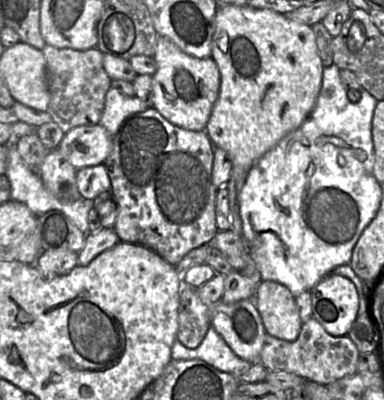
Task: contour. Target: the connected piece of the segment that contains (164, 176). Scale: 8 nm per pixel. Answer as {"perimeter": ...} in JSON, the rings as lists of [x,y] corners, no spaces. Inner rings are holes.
{"perimeter":[[[153,107],[129,116],[113,137],[112,151],[104,162],[111,181],[110,191],[118,205],[114,230],[120,241],[146,246],[173,266],[191,250],[211,242],[218,232],[215,214],[218,188],[212,182],[213,159],[206,131],[178,127]]]}

